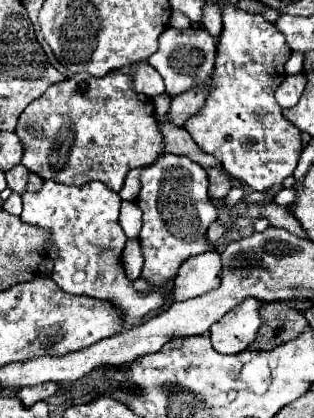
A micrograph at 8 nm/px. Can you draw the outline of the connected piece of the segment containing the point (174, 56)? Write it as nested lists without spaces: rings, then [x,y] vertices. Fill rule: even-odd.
[[[192,25],[188,29],[168,27],[160,35],[160,47],[148,59],[148,63],[162,75],[166,93],[170,97],[176,97],[210,79],[212,67],[214,67],[214,55],[216,55],[216,45],[214,45],[214,37],[208,33],[208,29],[204,29],[200,25]]]

